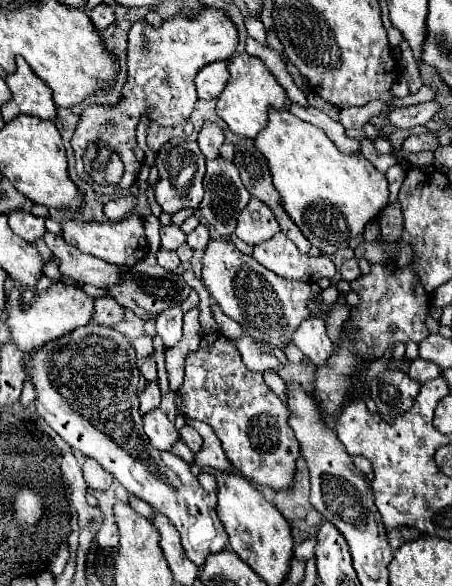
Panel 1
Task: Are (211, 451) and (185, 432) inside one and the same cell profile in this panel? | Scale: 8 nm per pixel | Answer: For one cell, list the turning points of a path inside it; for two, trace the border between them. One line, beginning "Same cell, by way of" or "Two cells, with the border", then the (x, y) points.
Two cells, with the border (190, 422), (203, 439), (202, 448), (195, 454)

